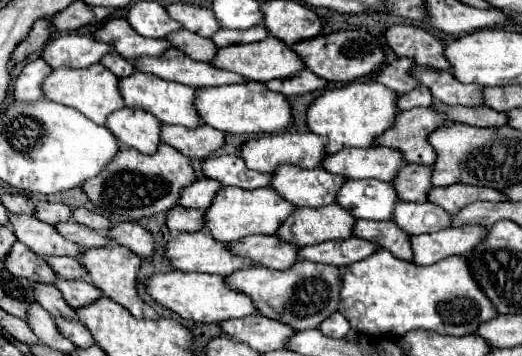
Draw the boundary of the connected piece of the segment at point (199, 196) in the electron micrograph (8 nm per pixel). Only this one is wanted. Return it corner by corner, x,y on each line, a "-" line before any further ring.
200,178
192,182
190,186
186,186
184,190
180,190
180,198
176,204
186,206
186,208
206,210
208,202
212,202
212,194
216,188
222,188
222,186
218,182
212,182
210,178

